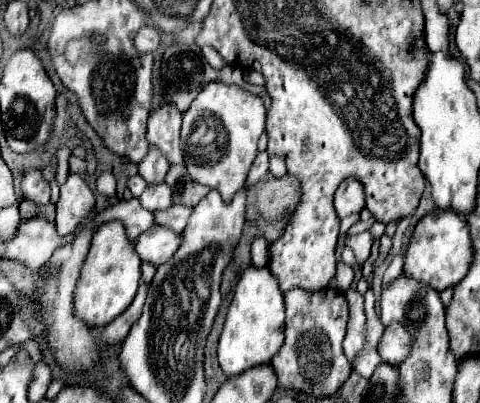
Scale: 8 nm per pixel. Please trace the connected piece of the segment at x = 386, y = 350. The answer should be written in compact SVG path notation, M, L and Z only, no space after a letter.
M390 323L384 329L384 335L378 345L378 353L382 361L390 365L400 365L410 353L410 343L412 343L412 337L406 333L406 329L398 323Z

